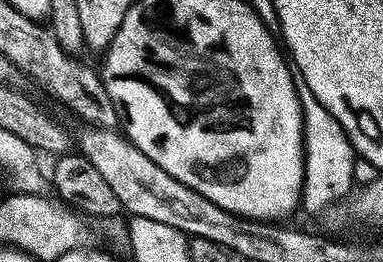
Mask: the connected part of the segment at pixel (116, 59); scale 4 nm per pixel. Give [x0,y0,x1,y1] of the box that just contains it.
[103,44,305,221]

